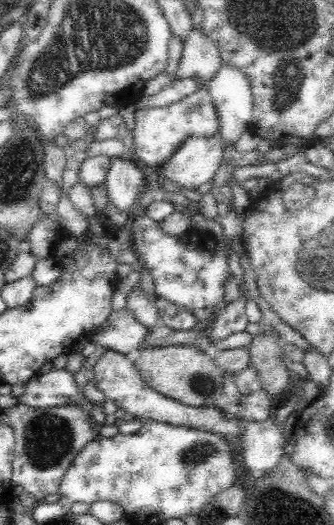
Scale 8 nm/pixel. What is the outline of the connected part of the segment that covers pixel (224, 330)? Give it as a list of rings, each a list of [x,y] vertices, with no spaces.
[[[241,297],[237,298],[231,303],[227,303],[219,315],[214,318],[210,338],[227,338],[237,332],[245,332],[248,323],[246,300]]]

